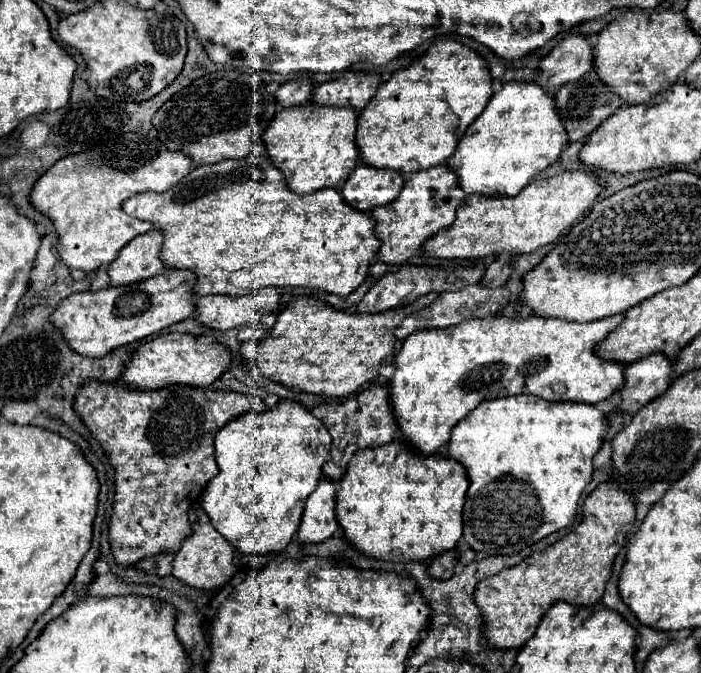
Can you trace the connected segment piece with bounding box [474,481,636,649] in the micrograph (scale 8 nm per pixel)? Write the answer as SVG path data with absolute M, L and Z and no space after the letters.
M604 481L586 497L584 519L574 535L566 535L544 551L532 553L518 565L506 567L478 583L474 599L480 603L480 611L484 611L488 643L496 649L522 647L534 635L542 615L560 599L570 605L596 605L604 595L614 559L626 545L634 523L634 495L624 491L616 481Z

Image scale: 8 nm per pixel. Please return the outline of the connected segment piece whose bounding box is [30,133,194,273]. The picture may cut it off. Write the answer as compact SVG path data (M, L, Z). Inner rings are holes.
M126 133L120 139L114 139L106 145L94 147L94 149L78 153L78 155L64 157L58 163L54 163L36 181L30 199L36 209L40 209L44 215L48 215L54 221L54 227L58 233L58 253L64 259L64 263L70 269L80 269L80 271L90 273L104 263L112 263L118 257L120 249L128 241L154 229L152 223L148 223L148 221L140 221L136 217L124 215L122 203L136 193L166 191L166 189L174 187L180 179L184 179L192 169L194 169L194 163L192 163L192 159L188 159L188 155L180 155L178 151L168 151L156 139L148 139L138 133Z

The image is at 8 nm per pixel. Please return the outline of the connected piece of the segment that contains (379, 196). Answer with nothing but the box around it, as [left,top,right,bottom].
[342,163,404,211]

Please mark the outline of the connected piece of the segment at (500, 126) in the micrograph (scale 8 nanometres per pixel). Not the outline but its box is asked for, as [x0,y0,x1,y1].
[448,81,568,195]

